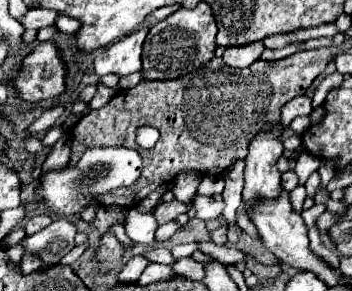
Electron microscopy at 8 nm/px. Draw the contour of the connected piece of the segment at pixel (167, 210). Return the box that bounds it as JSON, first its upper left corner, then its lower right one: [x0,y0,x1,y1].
[154,199,192,225]

